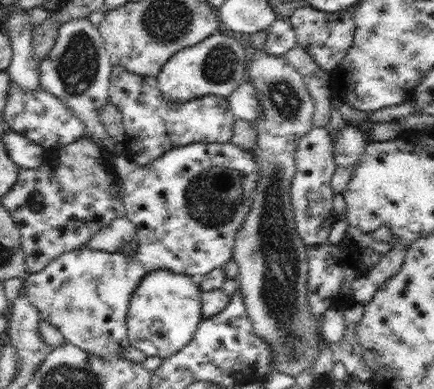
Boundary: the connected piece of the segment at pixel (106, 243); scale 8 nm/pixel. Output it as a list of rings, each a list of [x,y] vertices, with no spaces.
[[[128,216],[114,218],[108,226],[98,230],[84,247],[105,254],[116,254],[124,244],[135,239],[136,229],[135,223]]]

